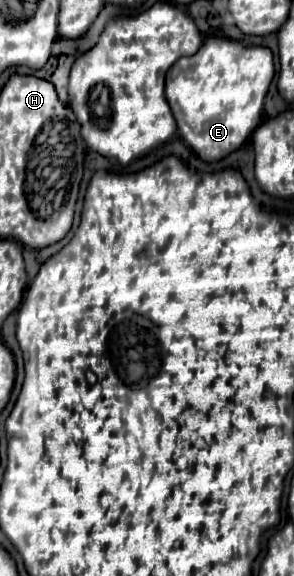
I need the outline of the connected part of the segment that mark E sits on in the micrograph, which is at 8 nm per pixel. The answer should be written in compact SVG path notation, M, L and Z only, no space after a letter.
M225 35L207 37L195 55L179 57L173 63L173 67L167 71L165 97L177 119L181 137L187 141L187 145L193 147L193 151L203 161L219 161L227 157L231 151L239 149L243 141L255 131L257 123L261 123L263 119L263 101L273 75L275 75L275 67L273 67L271 49L255 47L255 45L247 47L241 41L229 39Z

